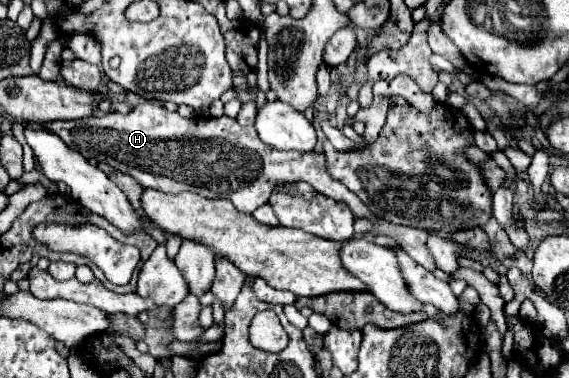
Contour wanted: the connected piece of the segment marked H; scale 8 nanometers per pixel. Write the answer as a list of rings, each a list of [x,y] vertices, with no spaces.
[[[159,102],[139,104],[131,114],[123,116],[109,112],[107,116],[91,116],[81,120],[59,120],[49,122],[47,130],[55,130],[71,150],[83,154],[85,158],[95,158],[105,162],[119,172],[133,176],[143,188],[155,188],[169,194],[179,192],[197,192],[205,198],[227,198],[235,204],[239,212],[251,214],[255,208],[263,206],[273,188],[283,182],[309,182],[317,192],[345,202],[355,218],[369,218],[375,226],[373,232],[391,236],[399,242],[405,252],[423,268],[437,270],[435,260],[427,250],[427,232],[393,226],[383,218],[373,216],[367,206],[343,186],[339,180],[327,174],[325,152],[307,152],[299,154],[295,150],[275,150],[261,142],[253,126],[241,126],[235,118],[183,118],[177,112],[167,112]]]

